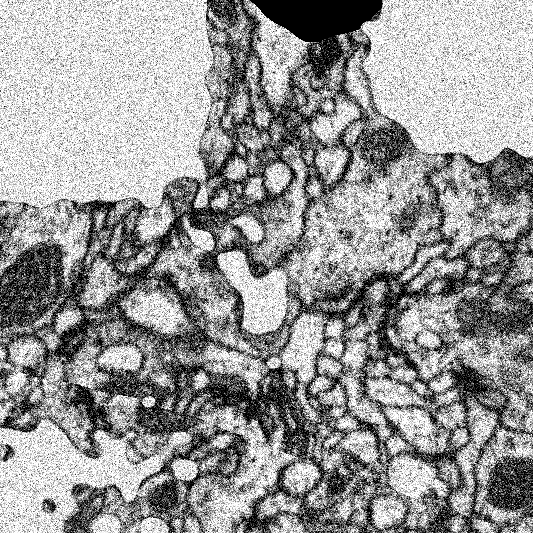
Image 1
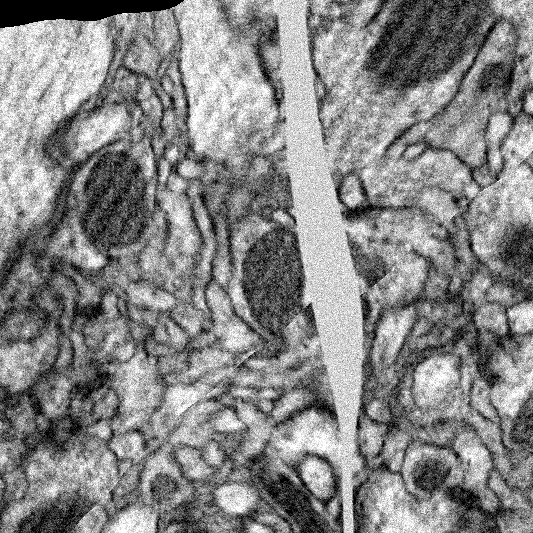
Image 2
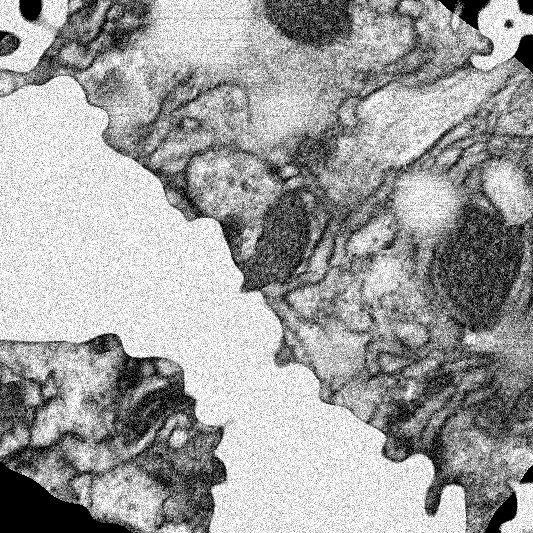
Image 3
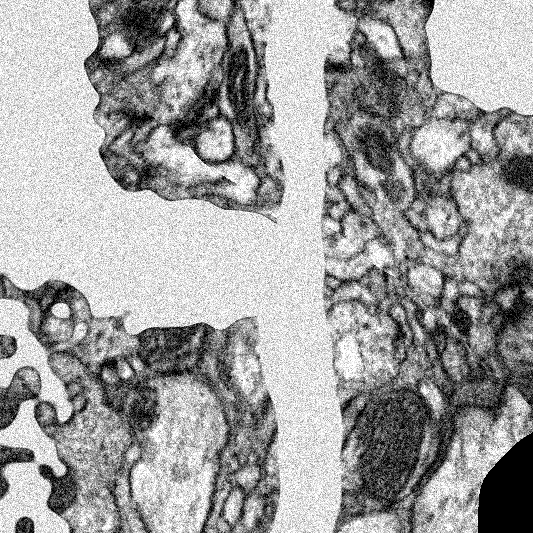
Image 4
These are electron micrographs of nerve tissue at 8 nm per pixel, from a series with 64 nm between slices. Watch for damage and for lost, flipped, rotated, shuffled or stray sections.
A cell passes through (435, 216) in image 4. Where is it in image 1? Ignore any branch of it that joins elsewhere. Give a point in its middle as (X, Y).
(454, 417)

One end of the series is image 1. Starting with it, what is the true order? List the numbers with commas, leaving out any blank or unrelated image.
1, 2, 3, 4

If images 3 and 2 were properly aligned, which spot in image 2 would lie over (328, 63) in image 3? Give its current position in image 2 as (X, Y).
(358, 101)

